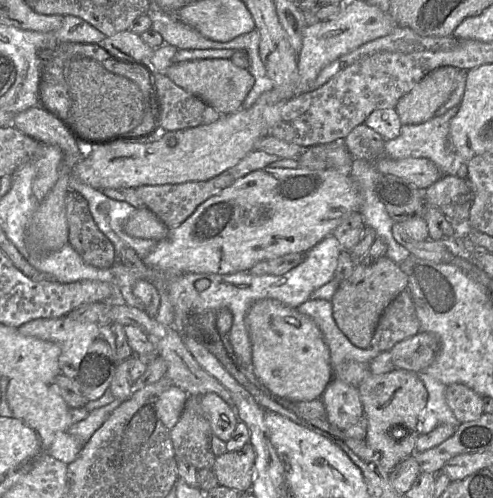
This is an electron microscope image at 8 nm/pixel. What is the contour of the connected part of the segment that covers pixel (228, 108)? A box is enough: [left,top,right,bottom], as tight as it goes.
[166,58,255,114]

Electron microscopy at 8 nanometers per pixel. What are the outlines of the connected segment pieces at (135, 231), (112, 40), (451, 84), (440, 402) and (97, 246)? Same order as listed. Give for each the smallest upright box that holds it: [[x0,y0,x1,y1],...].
[[125,207,170,241],[99,26,154,61],[395,66,460,125],[417,372,460,434],[66,191,118,269]]

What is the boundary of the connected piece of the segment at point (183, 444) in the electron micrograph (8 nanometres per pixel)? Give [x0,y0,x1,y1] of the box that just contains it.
[170,396,217,470]

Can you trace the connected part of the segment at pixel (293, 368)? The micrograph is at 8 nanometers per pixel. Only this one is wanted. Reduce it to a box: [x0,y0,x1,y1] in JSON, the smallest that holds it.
[245,300,332,402]

